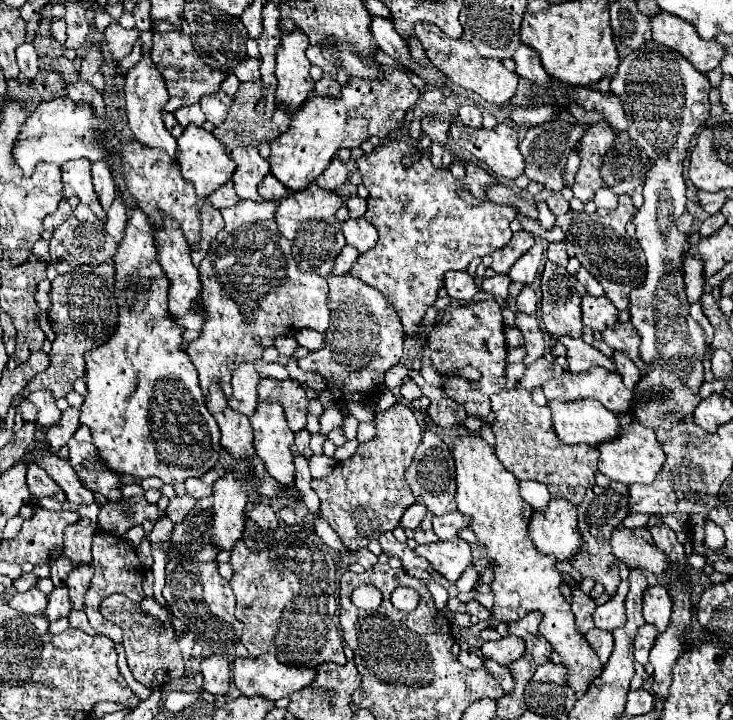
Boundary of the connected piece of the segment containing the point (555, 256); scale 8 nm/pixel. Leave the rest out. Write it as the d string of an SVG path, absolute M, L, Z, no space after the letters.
M558 242L558 244L548 244L548 260L552 260L554 264L566 266L568 264L568 254L566 254L566 244Z

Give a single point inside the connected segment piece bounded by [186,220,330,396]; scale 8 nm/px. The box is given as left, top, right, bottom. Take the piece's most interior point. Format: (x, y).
(253, 287)

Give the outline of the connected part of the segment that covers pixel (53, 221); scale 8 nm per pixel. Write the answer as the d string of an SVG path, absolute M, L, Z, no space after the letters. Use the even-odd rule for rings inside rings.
M62 200L58 205L57 210L44 219L44 229L50 230L58 227L62 222L66 221L66 218L68 218L71 213L71 206L65 200Z

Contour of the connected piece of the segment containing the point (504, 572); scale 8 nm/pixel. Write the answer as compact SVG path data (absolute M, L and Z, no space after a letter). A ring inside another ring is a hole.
M464 436L464 438L460 438L458 442L456 442L456 446L454 446L454 450L452 450L452 454L454 454L454 462L456 462L456 504L458 504L458 512L460 514L464 514L464 516L468 516L470 518L470 530L476 534L476 538L478 538L478 542L480 544L484 544L484 548L486 548L486 556L488 556L488 560L490 560L490 564L492 566L496 566L496 570L494 570L494 580L492 580L492 594L494 594L494 606L492 606L492 618L488 620L488 628L496 628L498 624L512 624L512 622L516 622L516 620L520 620L520 618L524 618L528 612L540 612L542 614L542 622L540 622L540 634L550 642L550 646L552 646L552 650L560 656L560 664L562 666L566 666L566 670L568 670L568 676L566 676L566 682L568 682L568 686L574 690L574 692L580 692L580 694L586 694L588 692L588 688L592 686L592 682L594 682L594 678L598 678L600 674L602 674L602 670L604 670L604 664L598 660L598 654L590 648L590 644L586 642L586 638L584 638L584 634L576 628L576 624L574 624L574 614L572 614L572 610L570 610L570 604L564 600L564 596L562 596L562 592L560 592L560 586L562 586L562 572L556 568L556 558L554 556L548 556L548 554L540 554L540 552L536 552L536 548L532 548L532 542L528 540L528 516L532 516L532 508L530 508L530 504L520 496L520 486L518 486L518 480L516 480L516 476L512 476L502 464L500 464L500 460L496 458L496 454L494 454L494 448L488 444L488 442L484 442L480 436Z

